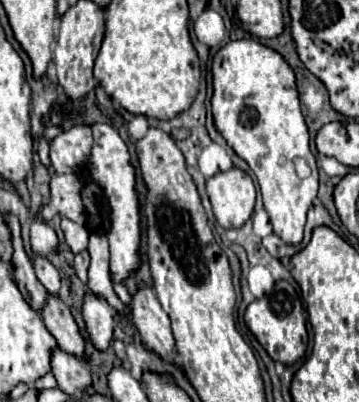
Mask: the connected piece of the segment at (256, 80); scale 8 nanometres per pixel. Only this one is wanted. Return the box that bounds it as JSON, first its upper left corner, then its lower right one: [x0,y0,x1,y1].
[212,38,318,244]

